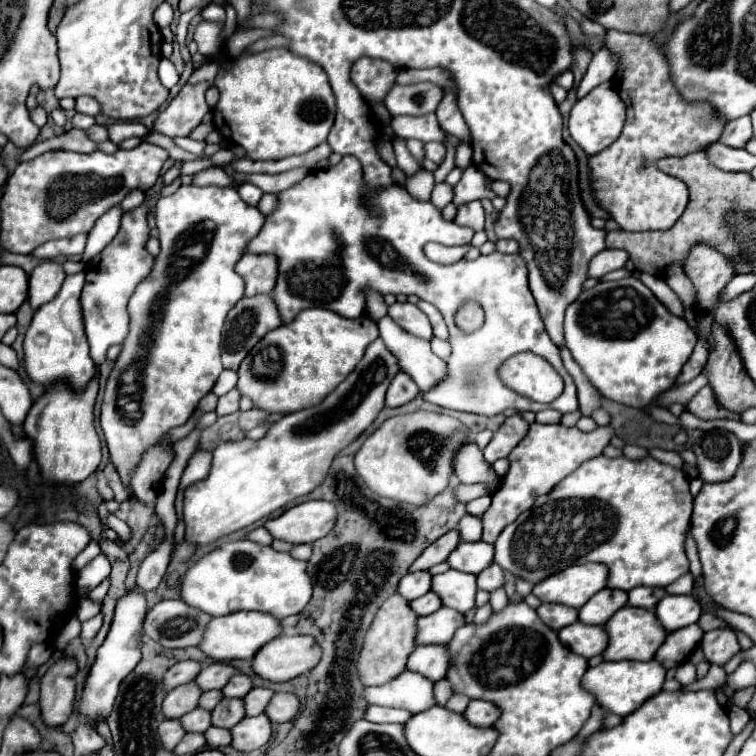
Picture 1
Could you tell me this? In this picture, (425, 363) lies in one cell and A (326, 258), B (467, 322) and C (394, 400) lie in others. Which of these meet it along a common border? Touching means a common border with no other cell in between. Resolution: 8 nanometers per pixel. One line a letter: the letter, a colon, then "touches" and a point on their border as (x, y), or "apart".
A: touches (439, 378)
B: apart
C: touches (412, 378)

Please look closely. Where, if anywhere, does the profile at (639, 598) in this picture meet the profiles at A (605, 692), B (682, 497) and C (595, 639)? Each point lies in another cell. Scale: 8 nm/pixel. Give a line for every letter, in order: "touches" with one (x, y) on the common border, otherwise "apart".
A: apart
B: touches (647, 586)
C: apart

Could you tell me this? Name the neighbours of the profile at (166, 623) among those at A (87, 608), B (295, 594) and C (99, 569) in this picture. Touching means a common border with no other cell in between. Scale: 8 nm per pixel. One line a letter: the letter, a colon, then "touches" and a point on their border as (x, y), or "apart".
A: apart
B: touches (196, 607)
C: apart

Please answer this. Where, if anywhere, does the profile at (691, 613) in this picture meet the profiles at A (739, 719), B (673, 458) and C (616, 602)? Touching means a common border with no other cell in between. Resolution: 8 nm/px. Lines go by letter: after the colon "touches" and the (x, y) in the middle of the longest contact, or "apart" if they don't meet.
A: apart
B: apart
C: apart

